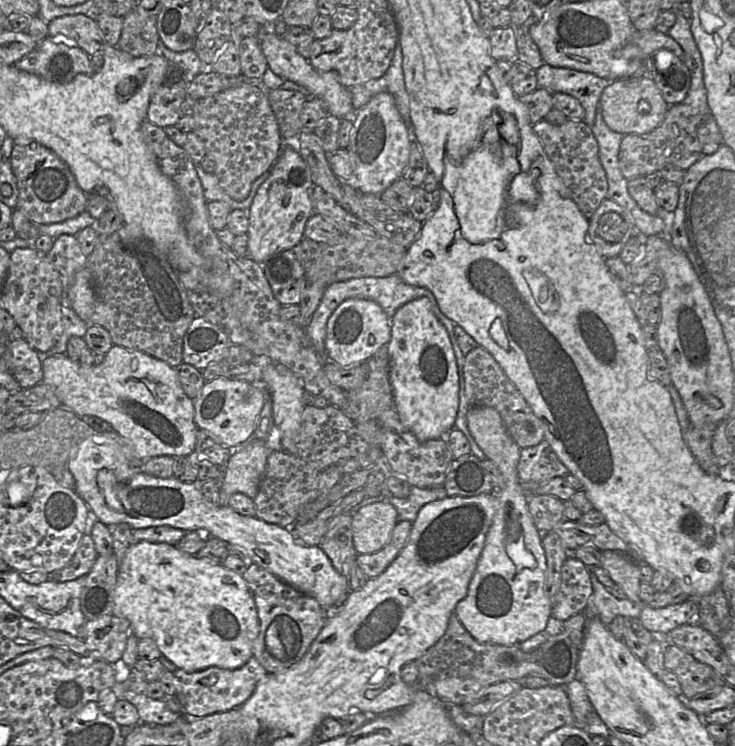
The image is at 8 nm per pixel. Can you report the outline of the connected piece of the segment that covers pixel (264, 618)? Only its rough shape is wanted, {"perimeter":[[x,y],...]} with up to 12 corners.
{"perimeter":[[257,564],[242,578],[259,619],[253,655],[268,673],[296,664],[327,620]]}

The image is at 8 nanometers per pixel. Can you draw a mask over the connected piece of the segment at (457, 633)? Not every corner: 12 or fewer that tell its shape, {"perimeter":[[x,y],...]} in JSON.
{"perimeter":[[454,613],[414,661],[419,688],[462,706],[488,686],[577,679],[585,613],[535,650],[476,641]]}

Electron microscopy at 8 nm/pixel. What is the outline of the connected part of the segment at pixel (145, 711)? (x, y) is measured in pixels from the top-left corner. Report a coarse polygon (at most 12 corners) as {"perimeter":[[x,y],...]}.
{"perimeter":[[121,682],[111,690],[117,700],[136,707],[143,724],[167,725],[179,717],[199,719],[171,711],[164,700],[125,690]]}

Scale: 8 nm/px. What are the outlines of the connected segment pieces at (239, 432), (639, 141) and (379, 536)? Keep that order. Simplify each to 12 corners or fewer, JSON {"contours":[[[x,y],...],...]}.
{"contours":[[[217,377],[194,399],[194,421],[218,444],[249,440],[265,390]],[[668,107],[663,123],[626,134],[619,165],[629,180],[672,164],[683,171],[703,154],[702,118]],[[387,501],[352,519],[356,552],[371,554],[390,540],[397,510]]]}

